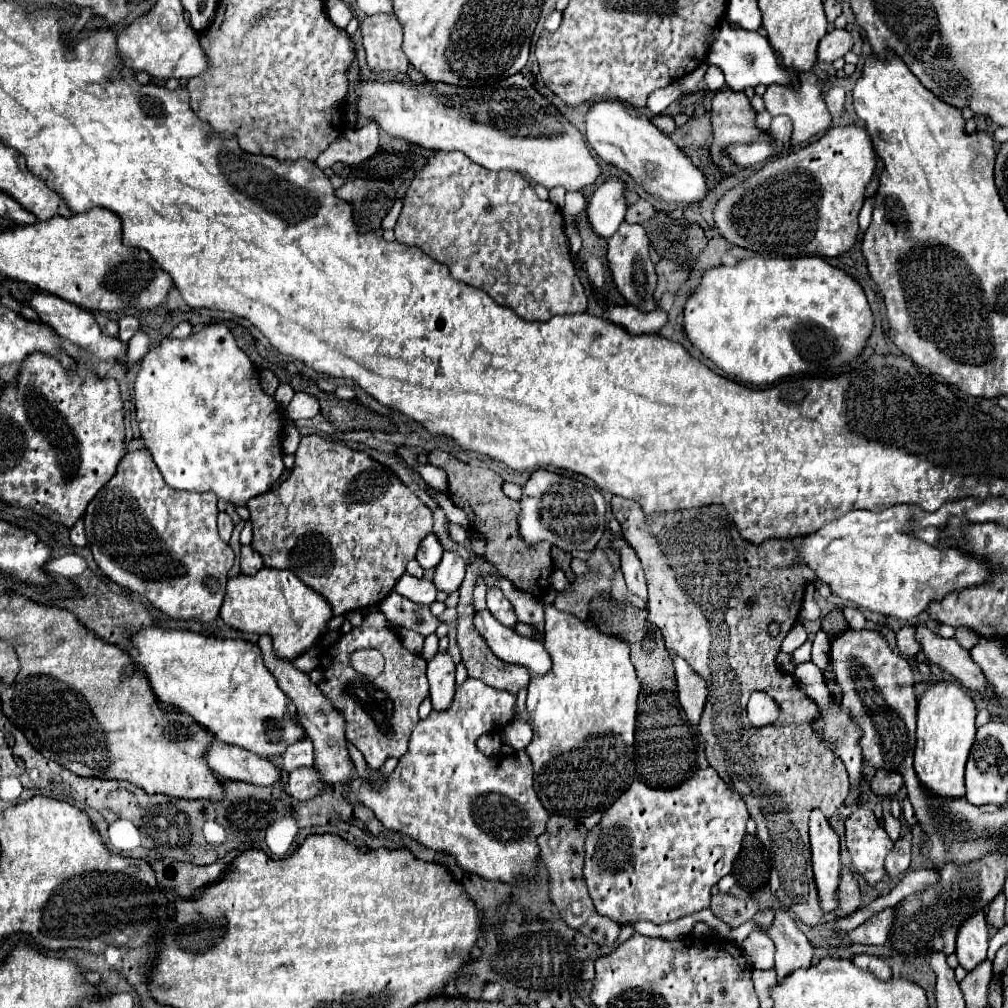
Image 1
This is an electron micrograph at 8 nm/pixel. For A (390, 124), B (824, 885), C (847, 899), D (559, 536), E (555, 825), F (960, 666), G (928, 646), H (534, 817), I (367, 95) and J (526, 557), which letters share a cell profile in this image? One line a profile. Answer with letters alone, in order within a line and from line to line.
A I
B
C
D
E
F G
H
J

